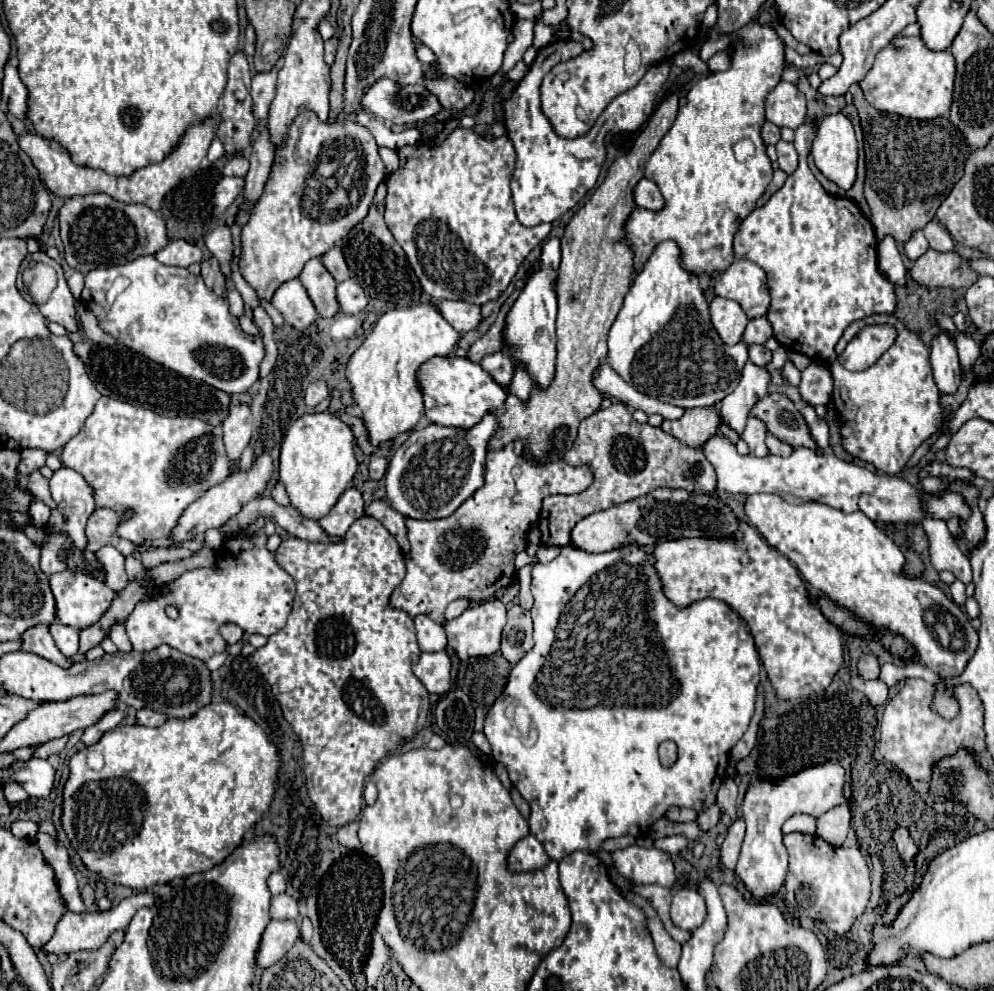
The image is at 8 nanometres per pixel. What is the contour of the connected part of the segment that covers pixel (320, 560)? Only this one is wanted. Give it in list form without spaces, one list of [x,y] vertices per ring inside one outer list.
[[[360,517],[350,529],[348,533],[342,537],[342,541],[338,543],[322,543],[322,541],[304,541],[298,537],[288,537],[282,541],[282,545],[276,549],[276,561],[278,565],[294,577],[296,581],[296,597],[294,597],[294,605],[292,605],[292,613],[286,621],[286,625],[268,637],[268,643],[260,649],[254,651],[254,663],[260,669],[260,673],[264,675],[264,679],[270,683],[274,699],[278,701],[284,719],[292,725],[292,729],[298,733],[300,741],[302,741],[302,753],[304,753],[304,775],[306,775],[306,787],[308,787],[308,795],[312,799],[312,803],[316,805],[318,813],[322,815],[322,819],[328,825],[334,827],[342,827],[352,823],[354,819],[358,819],[364,801],[362,801],[362,789],[364,789],[364,779],[368,773],[372,773],[374,765],[386,757],[390,751],[394,751],[398,747],[398,743],[402,739],[410,739],[416,735],[416,721],[418,721],[418,709],[422,705],[422,693],[424,687],[418,681],[418,677],[412,673],[412,663],[414,659],[420,655],[420,647],[416,643],[416,633],[414,633],[414,623],[408,617],[408,613],[404,613],[402,609],[396,609],[390,605],[390,595],[394,591],[396,585],[402,583],[404,575],[406,575],[406,565],[404,565],[404,555],[400,551],[400,545],[396,543],[396,539],[384,529],[384,525],[380,521],[376,521],[374,517]]]

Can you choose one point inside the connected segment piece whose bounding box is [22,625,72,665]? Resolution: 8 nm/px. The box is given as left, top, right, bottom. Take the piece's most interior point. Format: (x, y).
(37, 640)

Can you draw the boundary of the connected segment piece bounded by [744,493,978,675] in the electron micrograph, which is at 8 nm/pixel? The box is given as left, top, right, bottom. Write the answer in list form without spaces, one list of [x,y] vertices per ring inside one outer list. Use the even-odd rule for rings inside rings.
[[[766,493],[748,495],[744,511],[748,515],[748,523],[760,531],[770,547],[794,563],[810,587],[822,591],[838,605],[854,611],[860,619],[906,637],[916,649],[916,657],[912,661],[918,661],[942,675],[958,675],[964,671],[966,663],[978,647],[978,633],[972,629],[968,615],[952,599],[948,599],[942,589],[922,579],[906,579],[902,575],[902,549],[892,539],[888,539],[864,513],[842,513],[818,501],[788,505],[782,497]]]

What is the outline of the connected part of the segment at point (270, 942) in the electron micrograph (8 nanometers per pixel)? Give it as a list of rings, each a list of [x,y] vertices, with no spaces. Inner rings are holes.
[[[270,921],[270,925],[262,933],[262,941],[258,945],[258,967],[270,967],[280,961],[290,947],[300,937],[300,929],[294,921]]]

